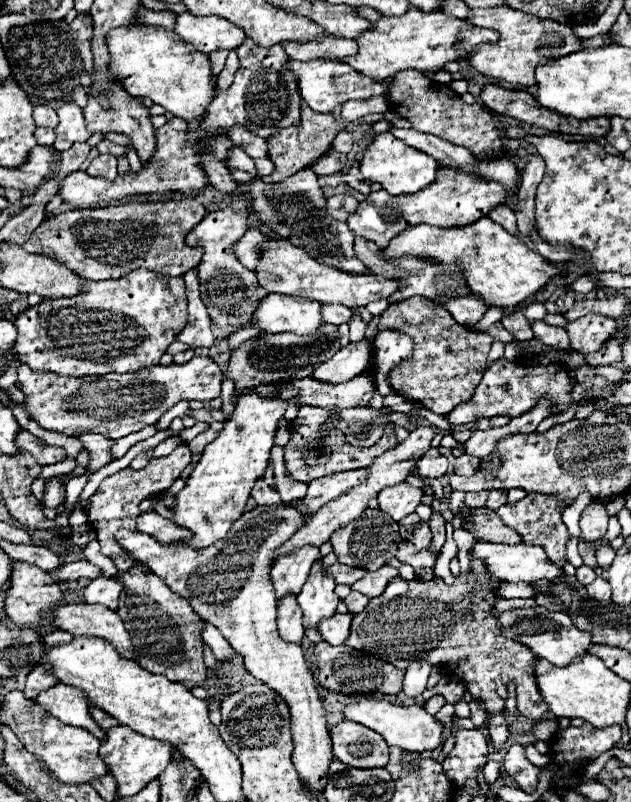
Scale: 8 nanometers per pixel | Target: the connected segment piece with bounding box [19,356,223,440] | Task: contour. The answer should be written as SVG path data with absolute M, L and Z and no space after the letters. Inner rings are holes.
M195 356L191 362L177 366L153 366L145 368L137 374L109 374L85 380L69 378L69 376L53 376L49 372L37 374L25 364L19 366L19 382L21 390L27 398L23 408L29 416L39 422L47 430L55 430L67 436L79 432L95 432L105 438L117 440L131 432L139 432L145 426L155 424L169 408L173 408L181 400L215 400L221 396L223 372L209 356ZM139 380L149 380L149 384L141 384Z

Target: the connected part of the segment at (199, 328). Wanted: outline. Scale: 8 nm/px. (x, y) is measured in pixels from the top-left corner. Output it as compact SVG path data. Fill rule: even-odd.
M189 270L185 274L186 297L188 301L187 326L179 334L179 342L189 344L191 348L197 346L213 346L213 332L211 332L211 318L207 308L199 298L199 284L197 284L197 270Z

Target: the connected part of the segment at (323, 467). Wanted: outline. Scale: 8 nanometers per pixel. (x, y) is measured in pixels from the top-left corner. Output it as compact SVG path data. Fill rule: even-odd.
M299 406L299 412L297 412L297 418L293 420L293 426L295 430L291 432L291 438L289 442L285 444L285 468L287 468L287 474L293 476L293 480L299 480L303 484L309 484L311 480L317 480L321 476L329 476L329 474L335 474L335 472L343 472L343 470L355 470L355 468L367 468L377 456L385 454L387 450L395 448L397 444L397 438L395 438L395 432L393 432L393 424L389 424L389 428L385 428L385 436L371 448L353 448L345 442L343 438L343 432L349 424L355 424L355 422L369 422L369 420L379 420L379 418L385 418L389 414L387 408L381 408L381 410L371 410L369 406L357 406L357 408L349 408L345 412L339 412L339 414L333 414L329 410L323 410L323 408L315 408L315 406ZM329 422L329 428L323 432L323 424Z

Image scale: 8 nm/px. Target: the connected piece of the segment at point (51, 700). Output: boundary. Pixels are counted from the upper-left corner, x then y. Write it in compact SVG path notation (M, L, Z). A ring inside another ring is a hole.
M57 684L57 686L49 688L49 690L39 692L35 702L41 704L49 714L57 716L61 722L65 722L69 726L85 728L95 738L99 738L101 742L105 740L107 734L93 720L93 716L89 712L89 698L79 688Z

